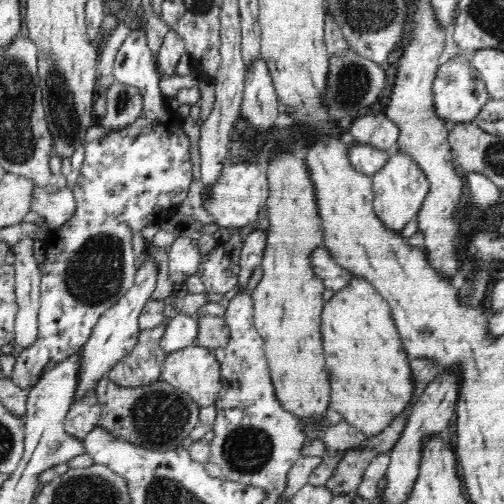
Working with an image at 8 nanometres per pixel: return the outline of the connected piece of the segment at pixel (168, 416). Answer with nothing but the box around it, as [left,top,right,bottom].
[95,374,200,451]

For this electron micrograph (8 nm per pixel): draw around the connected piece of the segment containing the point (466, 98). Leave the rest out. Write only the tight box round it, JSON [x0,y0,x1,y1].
[433,55,489,124]

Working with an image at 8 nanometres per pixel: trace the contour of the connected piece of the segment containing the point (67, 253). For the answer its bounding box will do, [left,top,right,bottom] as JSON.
[11,23,193,392]

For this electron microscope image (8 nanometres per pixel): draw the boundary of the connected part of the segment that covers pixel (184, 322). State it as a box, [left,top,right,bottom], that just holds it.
[161,313,198,354]

